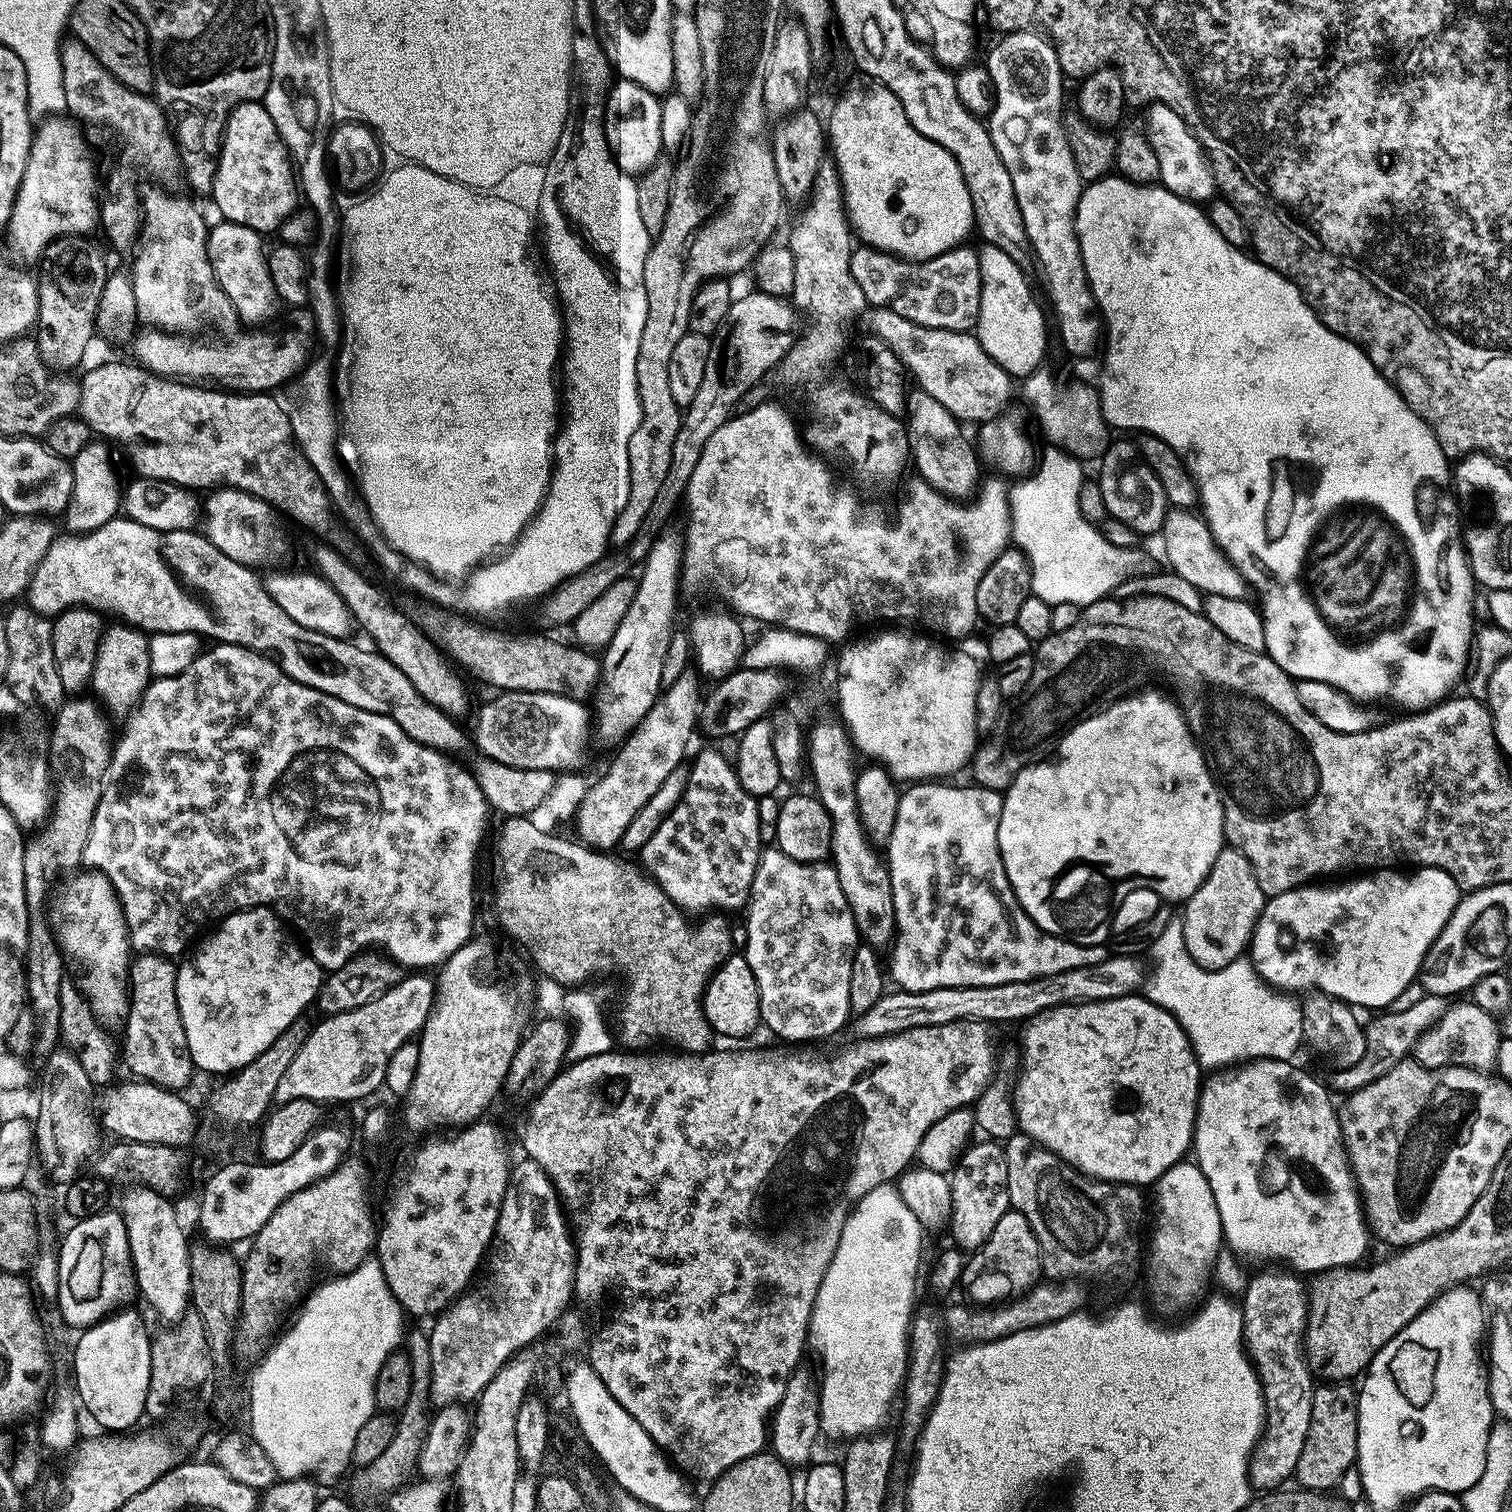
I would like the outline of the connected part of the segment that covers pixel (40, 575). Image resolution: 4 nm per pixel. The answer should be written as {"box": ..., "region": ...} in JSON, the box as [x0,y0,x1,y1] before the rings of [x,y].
{"box":[26,518,460,750],"region":[[[117,518],[93,532],[66,538],[53,541],[49,552],[34,570],[26,591],[27,597],[30,596],[29,603],[44,616],[55,618],[67,608],[95,608],[101,614],[118,612],[129,625],[148,634],[194,632],[201,638],[209,636],[212,642],[237,644],[274,658],[280,669],[299,684],[330,694],[342,702],[350,702],[350,706],[358,706],[358,710],[388,716],[407,736],[414,738],[414,742],[425,744],[427,748],[452,750],[448,748],[459,746],[460,728],[452,721],[453,717],[426,701],[398,666],[392,665],[375,650],[367,652],[356,644],[347,644],[347,639],[298,626],[298,622],[274,602],[261,577],[256,577],[249,565],[226,558],[226,554],[222,554],[222,550],[199,531],[159,532],[133,520]]]}

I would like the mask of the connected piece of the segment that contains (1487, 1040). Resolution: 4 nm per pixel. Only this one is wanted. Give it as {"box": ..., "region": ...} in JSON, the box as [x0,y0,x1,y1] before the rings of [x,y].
{"box":[1414,1002,1502,1074],"region":[[[1473,1002],[1451,1003],[1434,1027],[1424,1032],[1416,1043],[1414,1059],[1423,1068],[1470,1068],[1473,1072],[1488,1074],[1496,1068],[1496,1059],[1502,1039],[1502,1028],[1497,1017],[1480,1009]]]}

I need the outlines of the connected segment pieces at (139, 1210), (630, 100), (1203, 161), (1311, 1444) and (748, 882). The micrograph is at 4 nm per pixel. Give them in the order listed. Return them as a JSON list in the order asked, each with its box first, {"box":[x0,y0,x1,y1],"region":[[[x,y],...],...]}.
[{"box":[122,1186,192,1322],"region":[[[147,1186],[129,1187],[122,1215],[128,1235],[130,1268],[144,1300],[164,1320],[180,1322],[192,1299],[192,1257],[184,1228],[166,1196]]]},{"box":[604,79,664,174],"region":[[[617,79],[608,89],[608,101],[604,104],[604,133],[609,144],[612,145],[612,154],[616,157],[620,169],[629,174],[643,172],[657,159],[664,147],[662,142],[662,110],[657,93],[646,90],[635,84],[633,80]]]},{"box":[1146,104,1217,202],"region":[[[1165,104],[1147,105],[1148,125],[1146,131],[1154,154],[1158,154],[1159,183],[1178,194],[1184,200],[1208,202],[1217,195],[1217,173],[1210,163],[1204,148],[1186,122]]]},{"box":[1294,1382,1358,1492],"region":[[[1320,1382],[1312,1389],[1310,1406],[1310,1430],[1306,1430],[1306,1442],[1294,1473],[1304,1488],[1320,1492],[1332,1488],[1348,1471],[1353,1471],[1358,1442],[1358,1392],[1348,1382]]]},{"box":[642,748,762,910],"region":[[[704,748],[696,757],[693,758],[692,764],[688,768],[688,784],[684,787],[684,792],[680,795],[680,800],[673,806],[672,811],[665,816],[662,823],[658,826],[658,830],[654,834],[654,838],[650,838],[650,842],[646,842],[646,846],[642,849],[642,857],[644,856],[643,867],[647,869],[653,880],[660,884],[664,893],[671,898],[675,904],[685,910],[691,908],[708,908],[704,910],[724,910],[720,908],[740,908],[743,909],[750,899],[750,891],[756,867],[760,861],[760,853],[762,851],[762,843],[760,844],[760,816],[756,810],[758,804],[757,797],[752,796],[746,790],[742,790],[742,786],[736,777],[736,770],[731,759],[728,760],[716,748]]]}]

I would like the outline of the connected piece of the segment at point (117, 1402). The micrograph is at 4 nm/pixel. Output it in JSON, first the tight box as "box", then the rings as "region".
{"box":[74,1309,151,1430],"region":[[[119,1309],[85,1329],[74,1350],[76,1390],[83,1409],[108,1430],[126,1430],[145,1415],[149,1390],[151,1335],[134,1310]]]}

